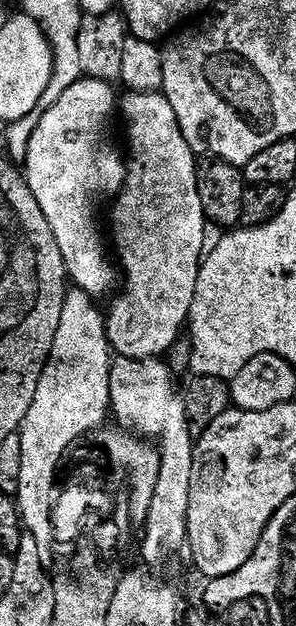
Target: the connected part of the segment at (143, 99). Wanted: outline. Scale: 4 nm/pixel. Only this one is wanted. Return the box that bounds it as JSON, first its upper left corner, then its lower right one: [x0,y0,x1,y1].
[106,92,206,360]

